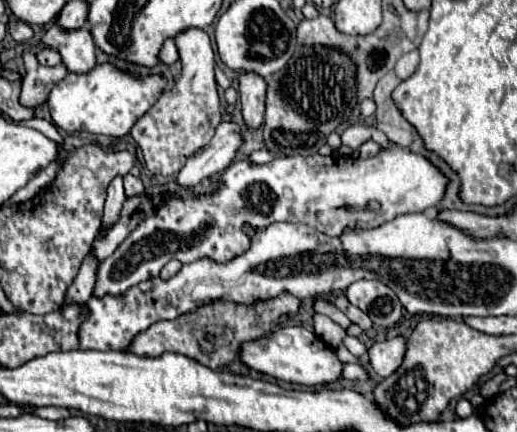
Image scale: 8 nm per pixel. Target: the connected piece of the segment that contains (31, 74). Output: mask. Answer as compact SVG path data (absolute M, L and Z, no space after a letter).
M31 51L23 53L23 61L25 61L27 75L23 77L21 103L37 107L49 97L53 85L59 83L67 75L67 67L63 63L59 63L55 67L45 67L37 61L35 53L31 53Z

